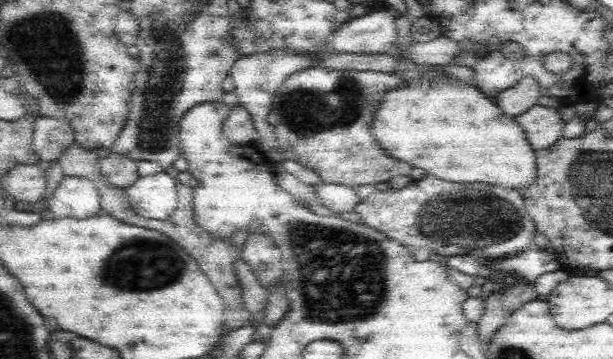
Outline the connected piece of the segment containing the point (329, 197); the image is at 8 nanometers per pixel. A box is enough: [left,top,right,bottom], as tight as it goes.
[314,183,362,213]

